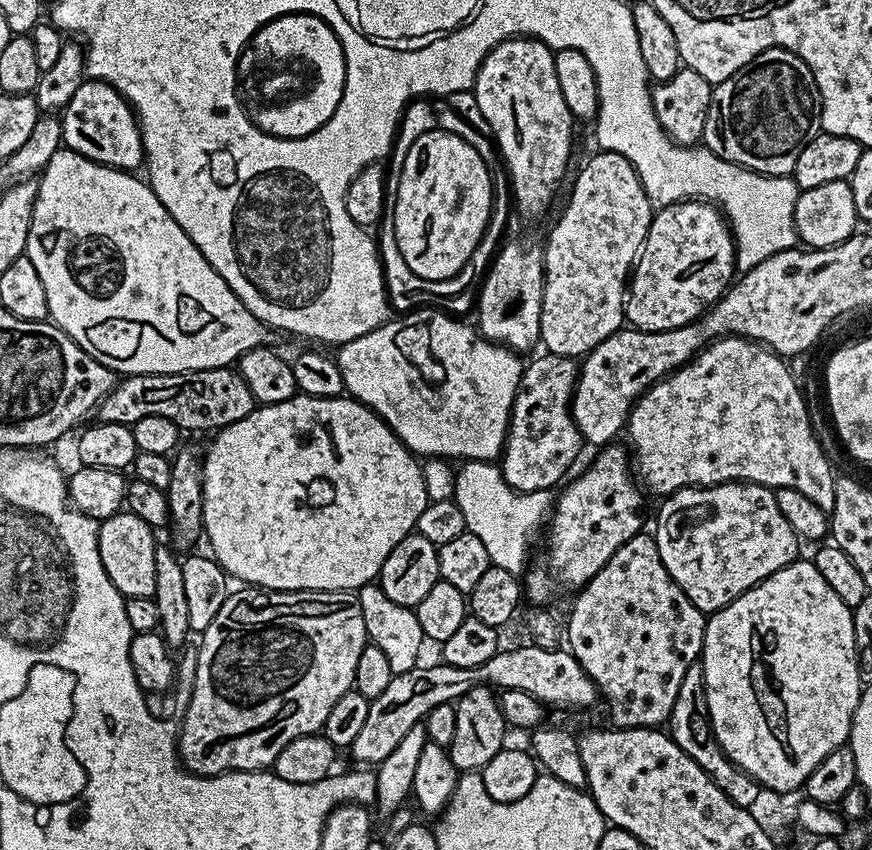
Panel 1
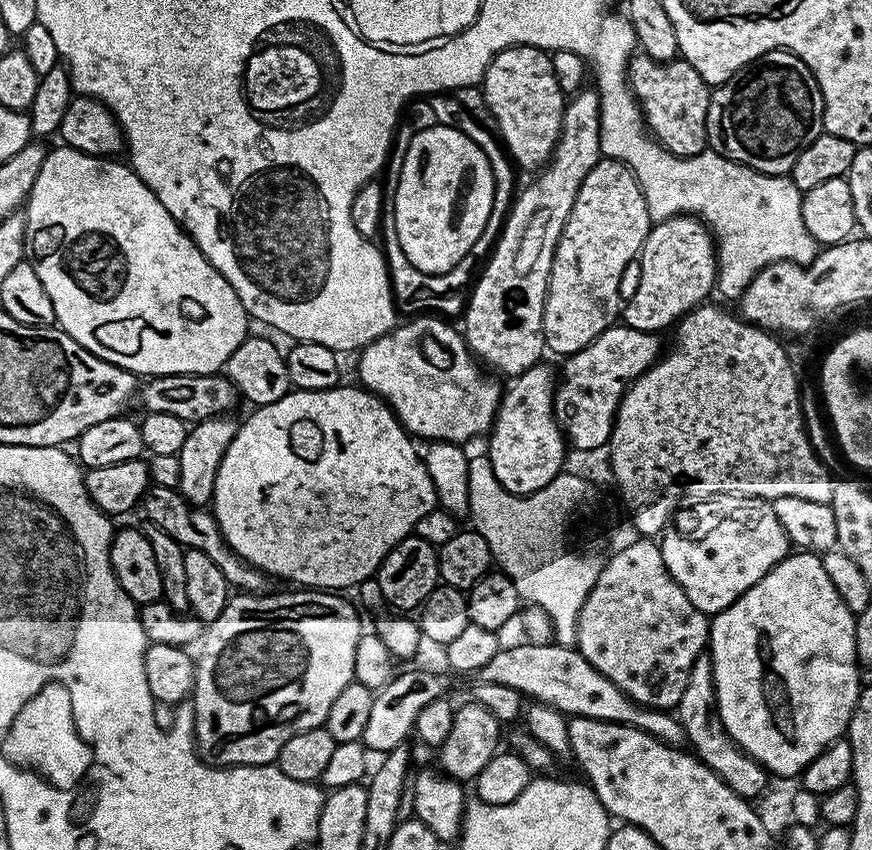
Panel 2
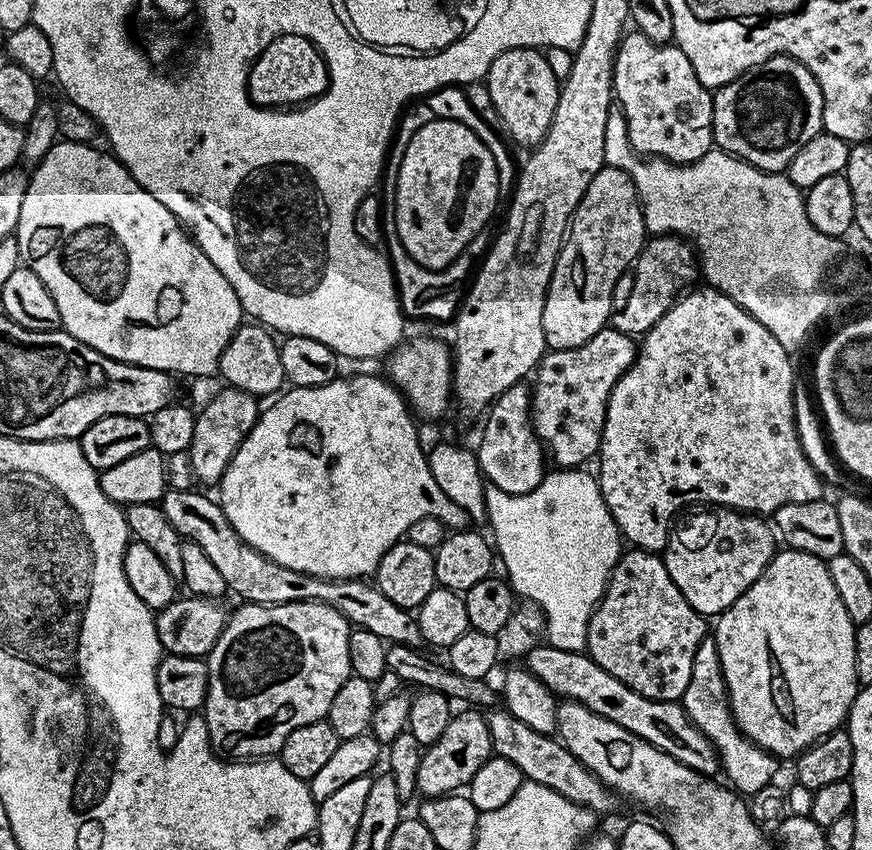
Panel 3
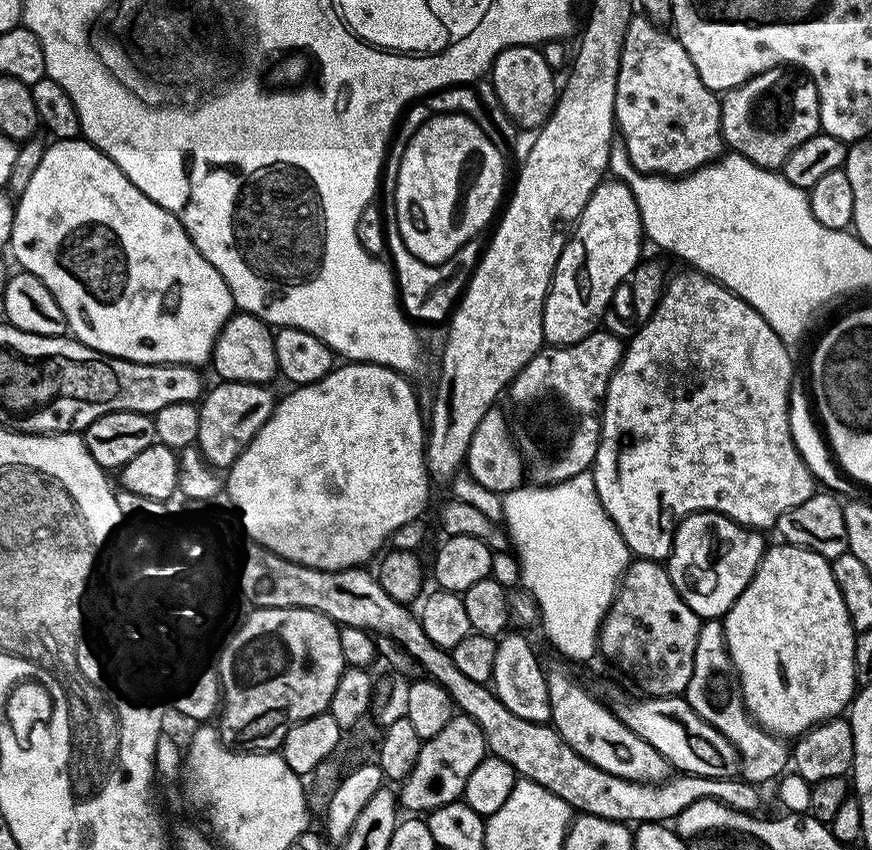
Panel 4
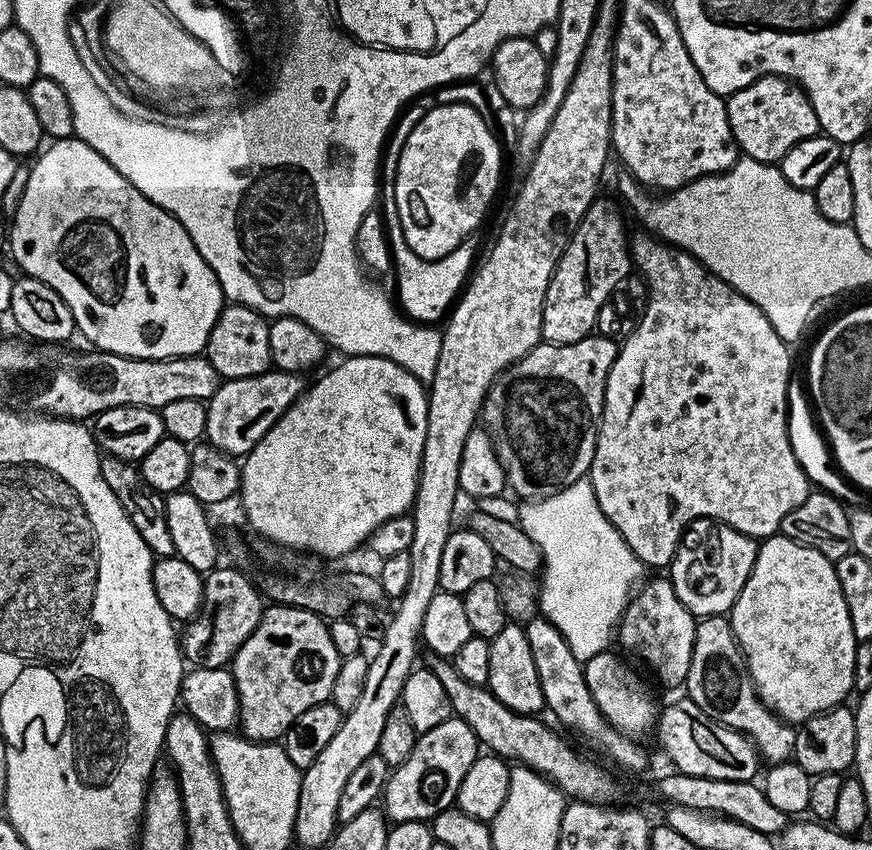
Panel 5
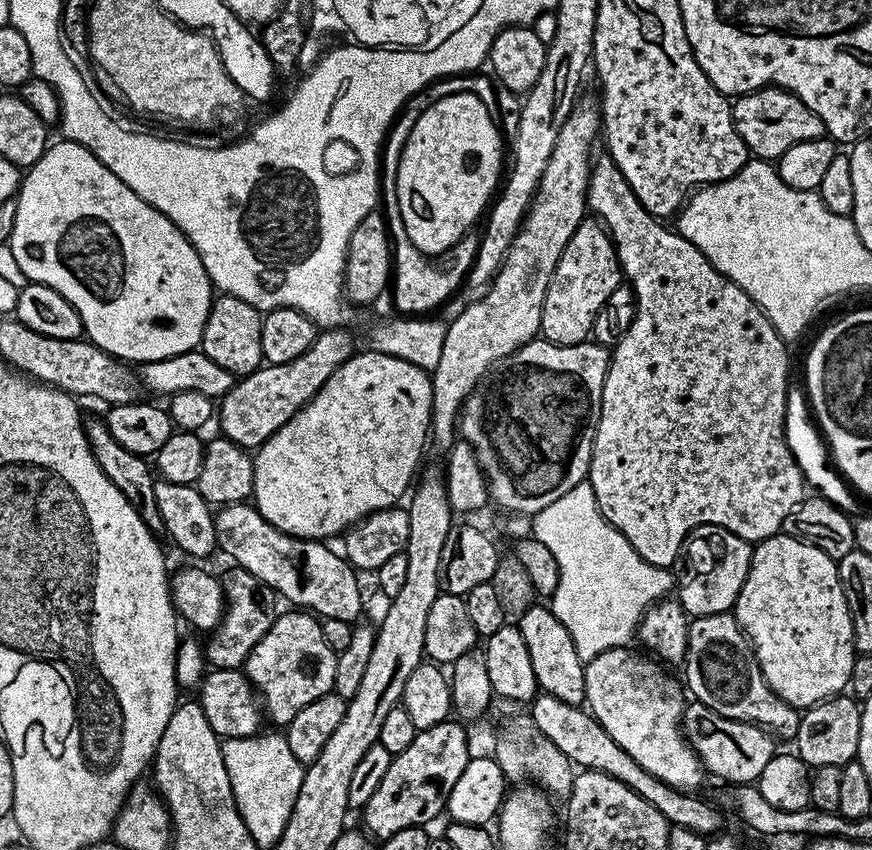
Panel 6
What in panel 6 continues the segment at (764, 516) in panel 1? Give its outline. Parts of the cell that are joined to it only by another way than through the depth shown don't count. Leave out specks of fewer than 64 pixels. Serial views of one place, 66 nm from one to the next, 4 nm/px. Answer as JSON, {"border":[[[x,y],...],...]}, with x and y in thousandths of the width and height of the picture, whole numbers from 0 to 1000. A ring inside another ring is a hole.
{"border":[[[806,616],[797,621],[780,641],[780,652],[773,665],[773,696],[784,719],[795,726],[836,719],[843,712],[846,699],[858,679],[858,673],[862,668],[862,647],[864,641],[859,636],[846,633],[846,628],[828,619]]]}

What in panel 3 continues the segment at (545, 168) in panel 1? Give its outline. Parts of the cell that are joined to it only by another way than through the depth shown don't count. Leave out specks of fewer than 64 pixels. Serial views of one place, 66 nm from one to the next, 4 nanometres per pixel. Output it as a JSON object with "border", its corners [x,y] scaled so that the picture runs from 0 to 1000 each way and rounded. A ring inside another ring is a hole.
{"border":[[[586,56],[571,64],[562,78],[557,98],[567,129],[573,135],[581,159],[604,172],[619,169],[631,153],[631,144],[635,144],[635,125],[640,125],[643,101],[635,82],[631,82],[631,73],[626,73],[624,61],[614,56]]]}

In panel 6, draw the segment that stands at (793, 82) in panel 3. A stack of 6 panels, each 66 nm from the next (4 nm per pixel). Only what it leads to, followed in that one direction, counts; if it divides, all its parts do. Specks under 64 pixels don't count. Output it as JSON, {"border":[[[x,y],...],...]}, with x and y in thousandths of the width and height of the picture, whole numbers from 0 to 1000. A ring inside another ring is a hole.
{"border":[[[882,101],[872,104],[867,108],[856,108],[852,113],[843,114],[839,122],[842,148],[856,167],[859,180],[864,185],[882,191],[893,189],[906,172],[925,165],[938,165],[946,159],[945,146],[913,114],[911,108],[900,108],[898,104]]]}

